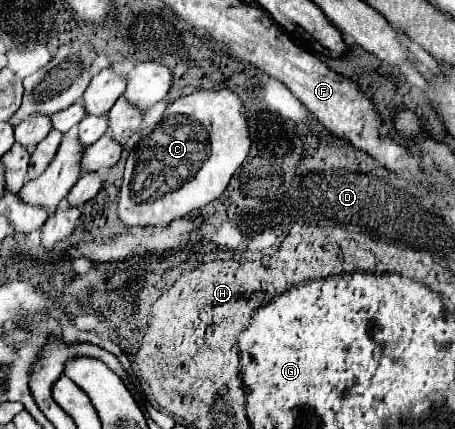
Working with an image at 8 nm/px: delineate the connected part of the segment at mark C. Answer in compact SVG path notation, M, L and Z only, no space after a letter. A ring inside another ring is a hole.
M228 88L198 90L176 98L168 104L154 130L138 140L126 160L118 192L120 222L128 228L166 226L210 204L226 190L230 178L246 160L250 146L246 108Z

